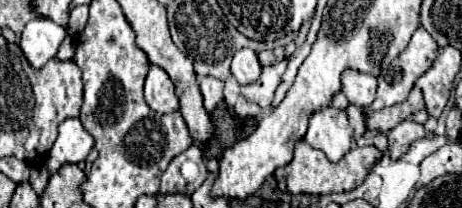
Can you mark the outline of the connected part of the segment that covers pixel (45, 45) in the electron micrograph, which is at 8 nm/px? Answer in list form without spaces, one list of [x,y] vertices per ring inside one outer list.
[[[35,18],[27,22],[21,34],[21,50],[33,68],[45,66],[51,58],[55,58],[61,42],[67,32],[63,26],[55,24],[51,18]]]

